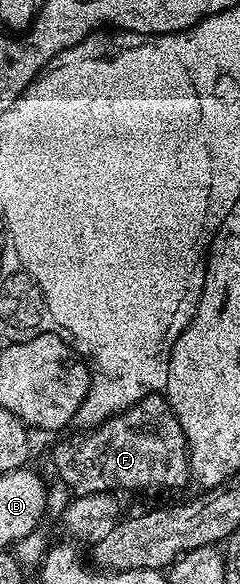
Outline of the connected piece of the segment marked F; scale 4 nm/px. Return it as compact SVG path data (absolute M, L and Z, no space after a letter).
M150 394L148 397L141 399L137 404L124 410L120 414L116 414L111 418L107 418L94 430L81 430L81 433L73 435L71 438L65 439L59 443L54 454L53 462L55 468L62 480L61 483L68 491L69 489L76 497L83 497L91 494L104 494L108 492L120 492L119 490L173 490L183 487L186 482L190 481L190 458L188 456L187 441L185 440L184 429L181 428L180 420L174 412L171 405L166 400L164 395Z

